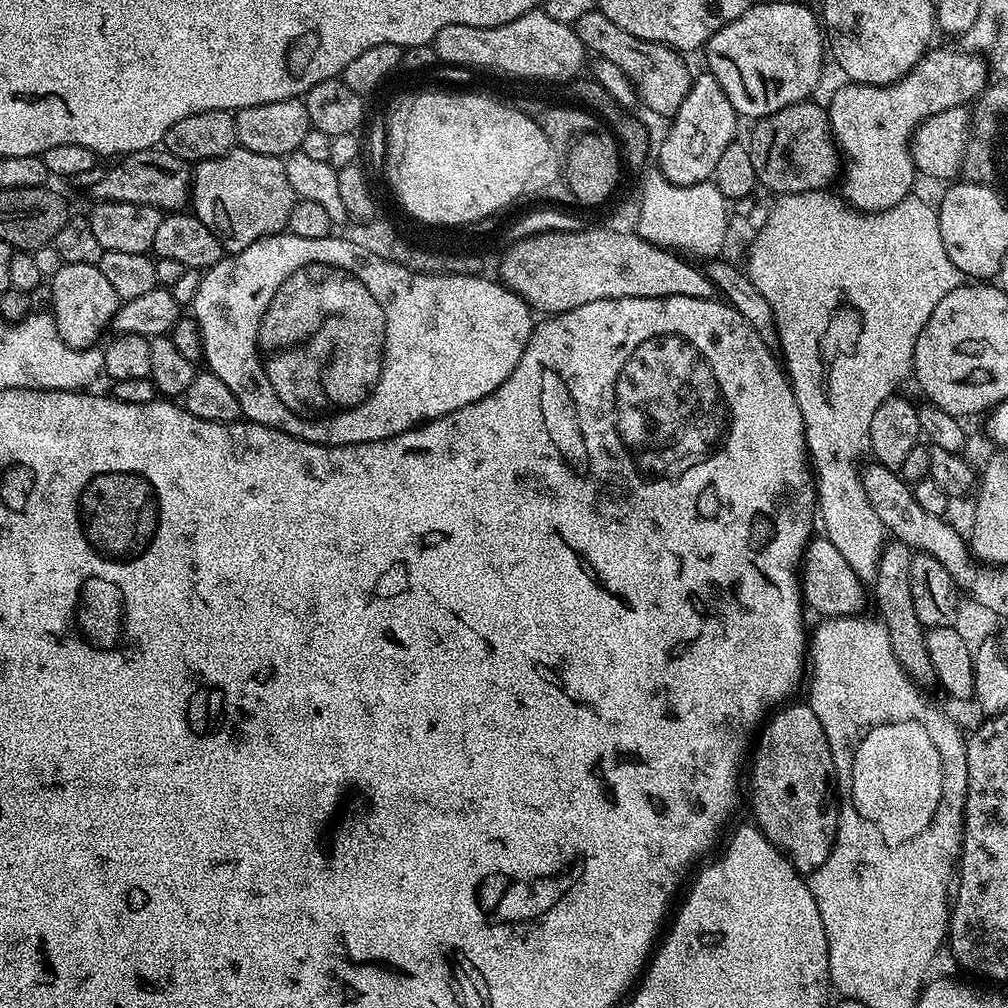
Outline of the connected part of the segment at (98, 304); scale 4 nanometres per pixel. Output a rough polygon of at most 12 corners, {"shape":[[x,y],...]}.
{"shape":[[94,264],[50,277],[51,315],[71,348],[90,348],[122,301]]}

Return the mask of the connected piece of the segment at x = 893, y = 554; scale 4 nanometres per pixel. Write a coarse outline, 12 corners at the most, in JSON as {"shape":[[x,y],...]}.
{"shape":[[881,547],[870,596],[900,663],[933,679],[926,629],[910,598],[913,549]]}

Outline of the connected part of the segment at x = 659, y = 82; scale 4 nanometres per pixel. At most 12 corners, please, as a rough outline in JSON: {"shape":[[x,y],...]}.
{"shape":[[599,10],[574,27],[614,62],[642,104],[675,116],[694,79],[685,57],[614,26]]}

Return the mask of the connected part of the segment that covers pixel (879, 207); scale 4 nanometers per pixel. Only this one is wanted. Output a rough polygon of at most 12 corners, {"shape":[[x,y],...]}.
{"shape":[[929,50],[826,104],[856,211],[918,180],[912,135],[985,89],[979,55]]}

